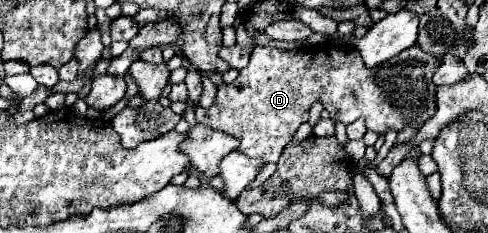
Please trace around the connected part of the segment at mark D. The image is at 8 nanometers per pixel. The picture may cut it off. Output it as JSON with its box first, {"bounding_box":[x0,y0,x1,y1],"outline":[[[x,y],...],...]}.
{"bounding_box":[196,45,442,163],"outline":[[[316,45],[316,47],[302,47],[298,51],[282,51],[276,47],[254,47],[250,55],[250,63],[240,71],[236,81],[230,85],[218,87],[216,103],[208,109],[196,107],[196,119],[204,125],[210,125],[212,129],[224,131],[240,141],[238,151],[246,157],[260,159],[264,163],[276,163],[284,145],[292,139],[296,129],[308,121],[310,105],[320,99],[324,103],[324,109],[328,109],[332,121],[342,121],[344,125],[364,119],[366,129],[386,135],[388,129],[402,131],[404,127],[422,125],[436,113],[436,91],[438,87],[432,83],[432,75],[436,73],[442,57],[432,57],[430,53],[424,53],[418,45],[412,45],[402,55],[392,57],[390,61],[384,61],[376,67],[366,67],[358,49],[354,45]]]}

